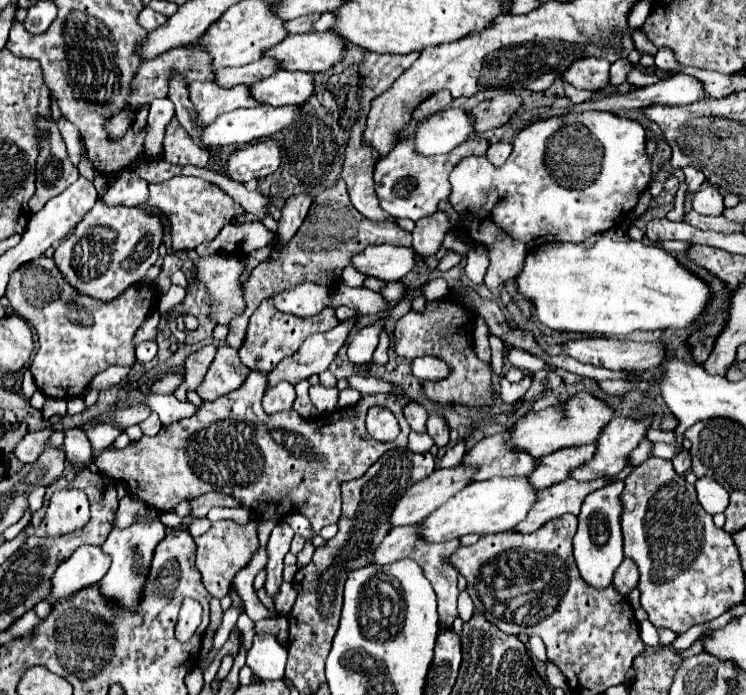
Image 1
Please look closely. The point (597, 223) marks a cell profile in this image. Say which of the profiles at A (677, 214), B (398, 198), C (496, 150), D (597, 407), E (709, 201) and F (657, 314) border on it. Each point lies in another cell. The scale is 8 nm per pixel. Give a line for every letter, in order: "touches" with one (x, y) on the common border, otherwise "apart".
A: apart
B: touches (454, 167)
C: touches (505, 160)
D: apart
E: apart
F: touches (550, 242)

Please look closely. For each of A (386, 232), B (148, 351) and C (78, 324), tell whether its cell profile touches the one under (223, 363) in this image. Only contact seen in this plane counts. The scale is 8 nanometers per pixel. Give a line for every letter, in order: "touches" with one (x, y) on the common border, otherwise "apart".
A: touches (229, 345)
B: apart
C: apart

